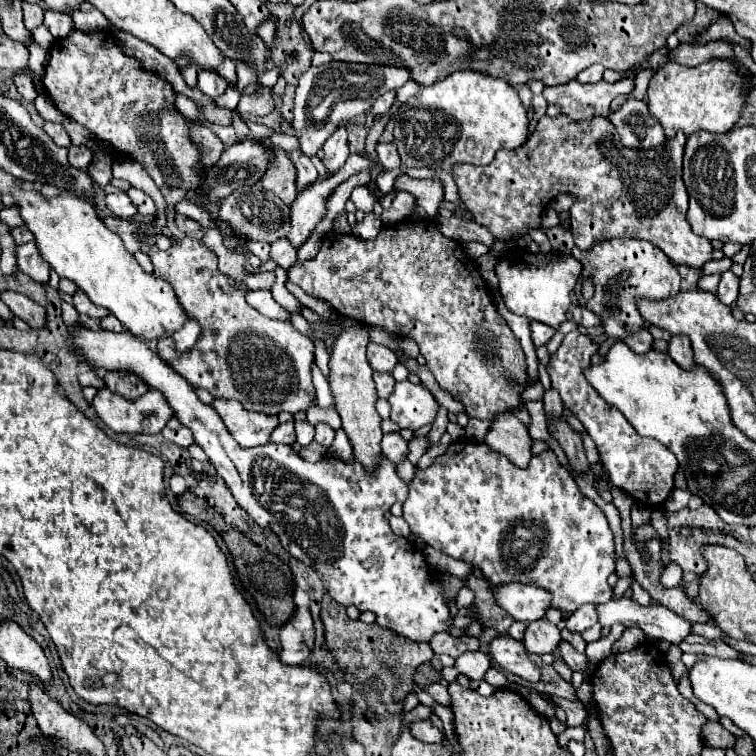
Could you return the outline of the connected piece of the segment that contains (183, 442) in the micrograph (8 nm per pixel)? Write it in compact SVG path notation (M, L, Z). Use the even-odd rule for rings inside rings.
M176 417L170 419L170 423L164 427L162 435L164 435L164 439L168 439L168 441L176 443L178 447L184 447L184 449L190 447L190 445L194 443L194 435L192 435L192 431L190 431L186 425L182 425Z

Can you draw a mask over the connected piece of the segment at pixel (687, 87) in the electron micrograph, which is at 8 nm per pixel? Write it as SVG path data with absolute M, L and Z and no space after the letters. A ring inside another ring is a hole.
M710 59L698 67L666 63L650 79L646 99L650 113L660 121L666 131L666 137L674 137L680 129L686 135L700 129L712 133L728 133L738 123L740 113L746 107L748 87L744 83L746 73L738 71L734 61Z

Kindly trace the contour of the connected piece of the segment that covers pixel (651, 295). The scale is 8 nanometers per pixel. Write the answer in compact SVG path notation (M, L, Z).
M610 239L606 243L594 243L590 251L572 249L572 255L586 265L588 277L594 283L594 295L586 303L590 311L594 311L602 319L602 327L608 337L624 339L634 331L642 329L644 319L638 315L636 299L666 299L680 291L680 275L676 265L654 245L642 239Z

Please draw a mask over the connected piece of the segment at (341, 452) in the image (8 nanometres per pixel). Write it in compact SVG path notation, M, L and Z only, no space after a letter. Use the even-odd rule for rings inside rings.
M338 429L336 431L336 439L332 443L332 447L328 449L330 455L342 459L342 461L350 461L352 459L352 443L348 441L344 429Z

